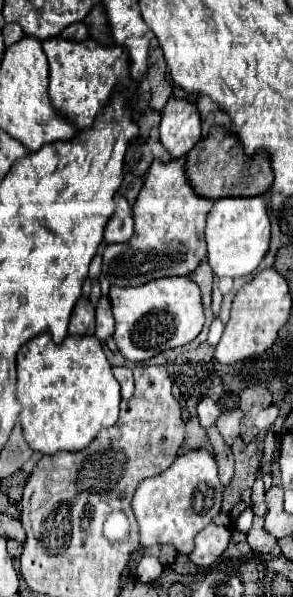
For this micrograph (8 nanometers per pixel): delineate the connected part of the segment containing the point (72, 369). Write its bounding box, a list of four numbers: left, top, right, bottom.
[16,334,120,454]

